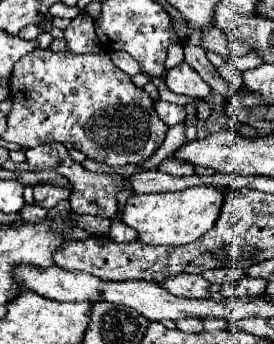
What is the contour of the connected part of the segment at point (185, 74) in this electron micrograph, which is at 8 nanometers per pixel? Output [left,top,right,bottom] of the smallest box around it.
[166,62,210,100]

